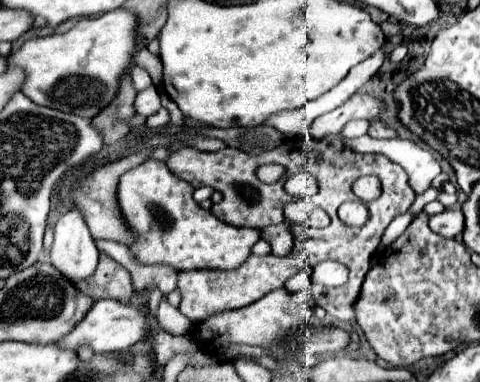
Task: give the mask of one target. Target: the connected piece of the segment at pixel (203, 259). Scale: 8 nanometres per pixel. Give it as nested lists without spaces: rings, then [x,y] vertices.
[[[148,159],[138,167],[120,175],[118,207],[134,241],[130,253],[140,265],[168,265],[176,271],[240,267],[260,239],[258,229],[242,229],[216,219],[192,199],[192,185],[174,177],[174,173],[156,159]]]

